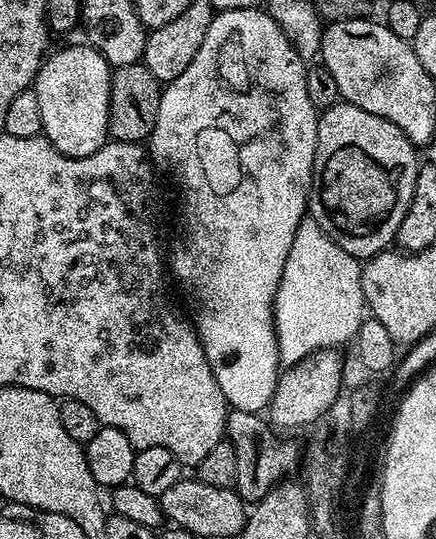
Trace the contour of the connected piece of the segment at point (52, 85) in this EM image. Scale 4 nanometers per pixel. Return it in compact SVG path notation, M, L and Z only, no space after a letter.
M81 41L73 47L64 47L61 51L53 50L45 58L38 69L34 90L38 97L38 106L42 112L42 135L49 139L63 155L90 157L90 153L98 153L105 143L109 142L108 114L110 113L110 85L112 84L113 68L108 66L106 57L98 53L98 49Z

